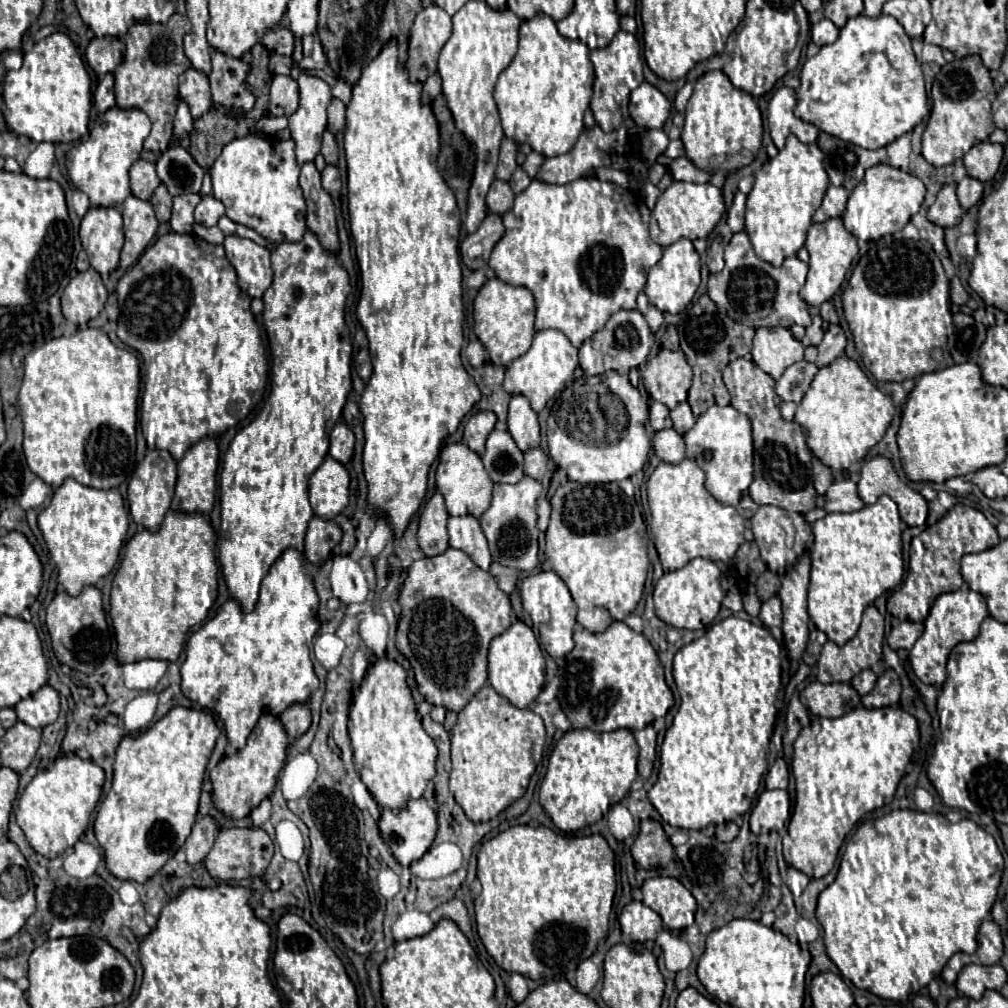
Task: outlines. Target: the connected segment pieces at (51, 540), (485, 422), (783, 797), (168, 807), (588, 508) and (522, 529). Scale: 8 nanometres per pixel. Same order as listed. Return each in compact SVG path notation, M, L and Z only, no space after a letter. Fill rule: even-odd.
M67 479L53 495L51 503L39 513L39 529L43 533L43 539L47 543L49 555L59 571L57 581L65 587L69 595L79 595L83 587L95 585L101 577L109 575L119 559L119 551L127 539L127 527L129 527L129 515L123 505L123 497L117 489L93 489L77 483L75 479Z
M485 411L485 413L477 413L473 415L467 425L465 425L465 435L463 435L463 443L475 451L477 455L483 455L485 451L485 441L489 437L489 433L495 429L495 415Z
M765 789L751 811L749 825L753 833L781 831L789 823L789 817L791 817L789 793L781 789Z
M173 707L163 719L141 735L123 737L113 763L113 785L101 803L93 825L95 837L105 851L105 865L111 875L117 879L145 883L183 847L197 819L201 781L217 737L219 727L215 725L211 713L185 707Z
M567 481L551 497L551 507L553 511L547 529L545 557L551 563L551 569L565 581L573 601L579 607L577 623L587 631L605 631L607 623L615 623L615 619L625 621L625 617L637 607L643 595L643 585L649 569L649 557L645 549L647 529L635 499L627 497L617 483L581 485Z
M523 477L517 485L497 483L493 487L493 501L491 507L479 519L481 529L489 541L489 551L493 561L519 569L519 571L533 571L539 563L539 549L537 549L537 497L541 493L541 483Z

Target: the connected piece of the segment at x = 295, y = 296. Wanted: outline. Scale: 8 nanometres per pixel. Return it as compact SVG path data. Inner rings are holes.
M309 231L303 235L301 241L297 243L281 243L273 253L271 253L271 267L273 267L273 283L271 287L265 291L263 295L263 325L269 337L269 347L271 347L271 355L273 355L273 367L271 367L271 395L267 399L267 403L263 405L261 413L249 423L245 425L235 439L229 445L229 451L225 455L223 461L223 471L221 471L221 483L219 483L219 491L221 491L221 529L219 529L219 563L221 563L221 571L229 589L229 595L239 603L241 611L251 613L255 609L255 603L259 599L259 587L263 577L269 573L271 565L283 555L283 551L287 549L297 549L303 551L303 539L305 539L305 531L309 525L309 519L313 517L313 509L309 505L307 499L307 483L309 477L313 475L313 471L323 463L323 459L327 457L327 439L331 429L335 427L335 423L341 419L341 411L343 405L347 401L347 395L351 391L351 335L349 329L345 325L345 299L351 291L349 287L349 275L347 271L337 263L335 255L327 255L327 251L323 251L321 243L315 239L315 235L311 235Z

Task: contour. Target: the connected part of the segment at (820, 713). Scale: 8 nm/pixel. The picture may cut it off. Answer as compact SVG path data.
M813 681L801 691L801 703L813 717L843 717L861 705L859 693L847 683L823 685Z

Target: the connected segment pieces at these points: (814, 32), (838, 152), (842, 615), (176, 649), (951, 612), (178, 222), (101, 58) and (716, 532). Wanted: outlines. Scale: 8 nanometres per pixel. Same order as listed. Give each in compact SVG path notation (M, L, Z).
M821 19L811 25L811 41L819 47L827 43L835 43L837 37L839 37L839 29L831 19Z
M819 133L817 145L825 153L823 165L831 185L845 187L847 191L855 189L855 185L863 179L867 167L887 161L885 149L877 149L871 153L869 149L855 147L827 133Z
M887 495L877 503L865 505L855 513L827 513L813 523L813 551L811 551L811 583L809 583L809 617L819 631L823 631L835 645L845 645L859 631L861 615L877 597L895 589L903 580L905 569L902 557L902 520L895 501Z
M167 511L157 533L141 531L125 545L119 571L111 589L111 621L117 641L117 663L137 663L143 659L177 661L187 631L207 619L211 605L217 599L217 563L215 563L215 533L205 515L183 515Z
M963 587L953 593L943 593L939 599L935 599L927 619L925 619L925 633L917 639L913 649L909 651L909 661L913 667L913 673L927 685L941 685L947 677L945 665L951 649L963 641L973 641L979 635L979 625L987 617L987 603L981 593L971 591L969 587Z
M179 195L173 199L173 215L171 215L171 229L175 233L193 233L193 211L201 201L199 195Z
M93 39L85 51L85 59L97 77L113 73L123 61L123 43L119 39Z
M683 459L683 463L677 463L677 465L659 463L647 481L647 497L649 497L649 509L651 509L651 533L653 533L653 541L655 541L663 571L681 569L695 557L727 563L735 555L739 545L745 541L743 537L745 519L735 511L735 507L719 503L705 489L705 473L691 459Z

